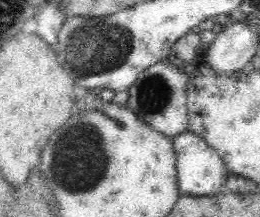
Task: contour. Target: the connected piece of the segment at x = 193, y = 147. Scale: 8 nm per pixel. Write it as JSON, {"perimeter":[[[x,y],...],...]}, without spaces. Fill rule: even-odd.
{"perimeter":[[[187,130],[173,137],[176,155],[176,176],[178,190],[181,196],[207,197],[224,192],[224,179],[227,169],[218,153],[197,134]]]}

